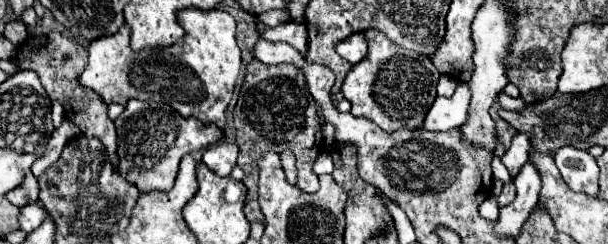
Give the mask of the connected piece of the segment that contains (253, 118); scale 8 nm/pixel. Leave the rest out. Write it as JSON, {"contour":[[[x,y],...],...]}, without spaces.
{"contour":[[[251,60],[241,84],[237,106],[233,110],[233,124],[239,144],[237,166],[245,172],[243,184],[247,186],[243,212],[249,222],[265,222],[265,216],[257,204],[257,158],[267,150],[291,150],[297,158],[297,188],[303,192],[319,190],[319,180],[311,166],[319,154],[317,134],[321,134],[321,122],[315,100],[299,68],[293,64],[265,66],[257,60]]]}

